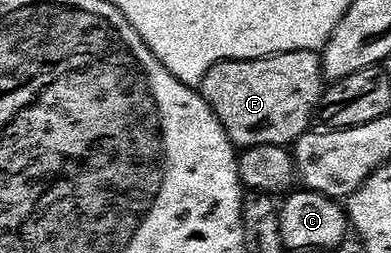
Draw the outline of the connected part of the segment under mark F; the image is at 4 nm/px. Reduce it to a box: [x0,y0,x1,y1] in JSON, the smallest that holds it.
[201,51,325,149]

